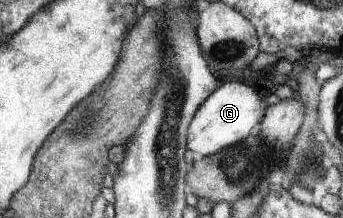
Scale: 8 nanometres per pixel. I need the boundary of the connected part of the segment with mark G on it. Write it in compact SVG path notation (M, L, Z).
M226 82L226 84L222 84L215 92L212 92L211 96L208 96L207 101L196 112L188 132L188 149L191 149L197 158L206 157L217 154L224 148L235 147L237 143L243 143L244 138L250 134L259 134L264 116L270 105L264 102L265 99L258 90L250 88L244 82Z

